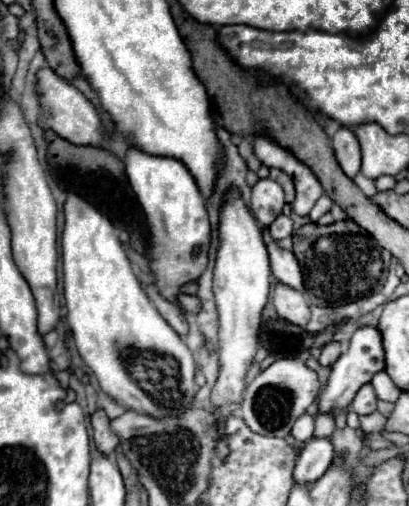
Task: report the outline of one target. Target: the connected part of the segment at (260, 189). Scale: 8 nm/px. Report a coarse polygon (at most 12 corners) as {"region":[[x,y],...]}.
{"region":[[271,178],[253,186],[251,210],[267,228],[283,208],[283,190]]}

